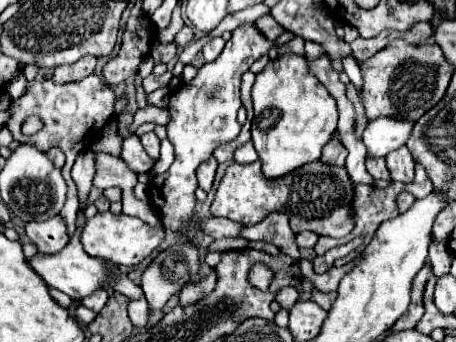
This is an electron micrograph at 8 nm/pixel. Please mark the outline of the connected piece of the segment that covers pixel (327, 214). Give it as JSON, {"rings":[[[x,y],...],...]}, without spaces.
{"rings":[[[259,160],[249,164],[231,162],[215,192],[215,200],[211,202],[211,214],[229,218],[243,226],[253,226],[271,212],[285,212],[293,234],[309,230],[317,236],[343,238],[355,228],[351,202],[353,182],[343,166],[329,166],[315,160],[281,178],[265,178]]]}

